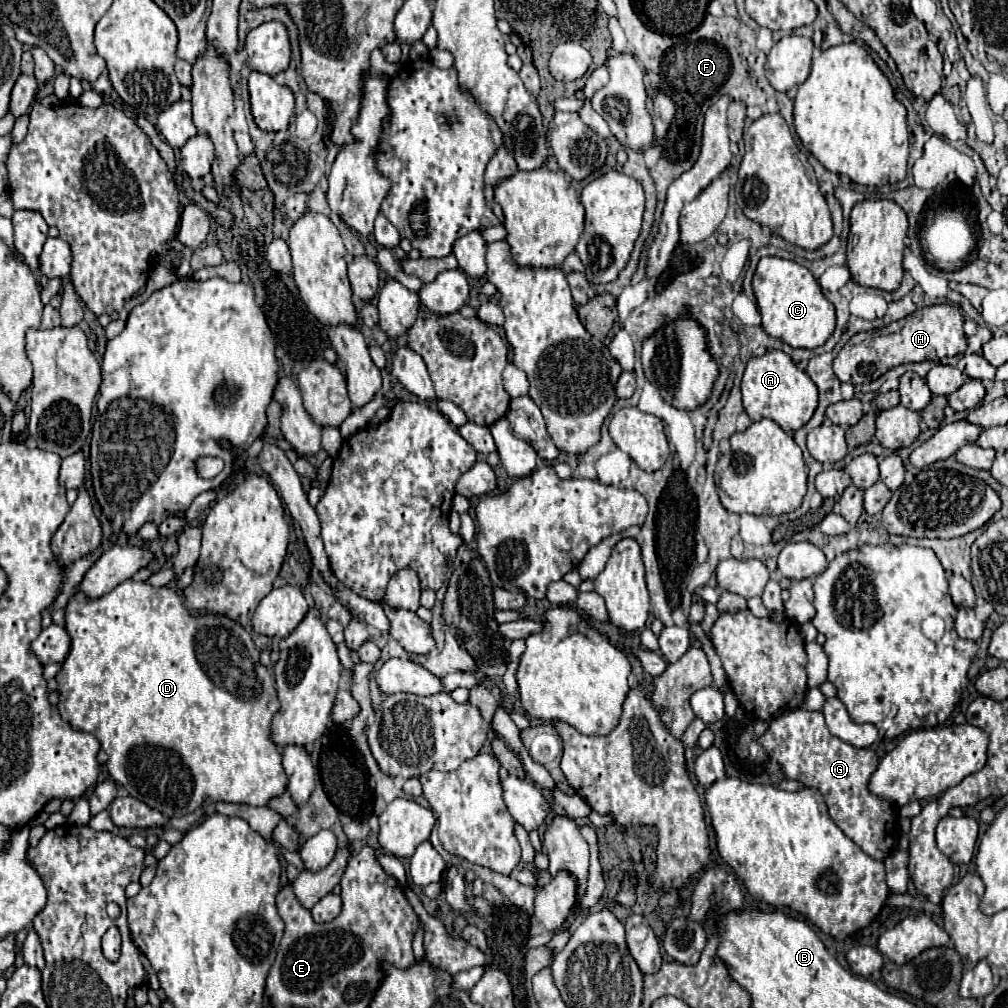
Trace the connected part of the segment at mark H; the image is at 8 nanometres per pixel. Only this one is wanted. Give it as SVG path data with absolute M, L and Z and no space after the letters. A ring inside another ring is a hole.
M930 305L914 311L912 315L894 321L882 329L862 331L854 335L834 359L834 373L842 383L870 383L878 379L888 369L902 363L918 361L940 361L944 357L954 357L964 353L968 343L964 335L964 317L956 305Z

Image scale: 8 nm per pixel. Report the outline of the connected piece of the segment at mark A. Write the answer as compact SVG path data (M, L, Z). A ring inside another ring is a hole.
M768 351L762 357L752 357L742 377L744 411L752 421L762 417L774 419L782 429L796 431L812 417L818 405L818 387L814 381L796 367L796 363L784 351Z

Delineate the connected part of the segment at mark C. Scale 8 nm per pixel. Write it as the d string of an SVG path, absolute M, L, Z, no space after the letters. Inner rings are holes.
M762 257L752 279L752 287L762 315L762 327L768 335L786 341L794 349L814 349L824 345L834 333L834 305L824 297L818 281L804 265L782 257Z

